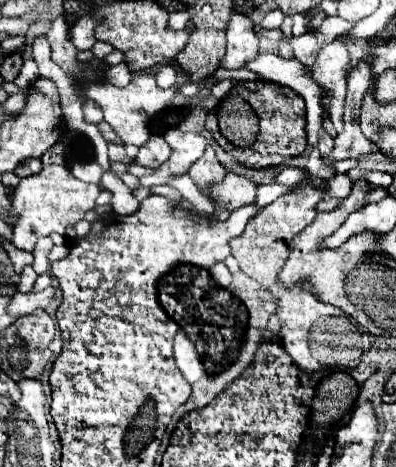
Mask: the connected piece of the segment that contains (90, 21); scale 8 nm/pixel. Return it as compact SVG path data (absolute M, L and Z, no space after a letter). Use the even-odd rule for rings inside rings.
M82 16L82 18L74 24L74 28L72 28L72 32L70 32L70 38L72 38L74 46L76 46L80 52L90 50L90 48L94 46L94 42L96 42L96 38L94 38L94 28L96 28L96 24L100 24L100 22L98 22L94 16Z

